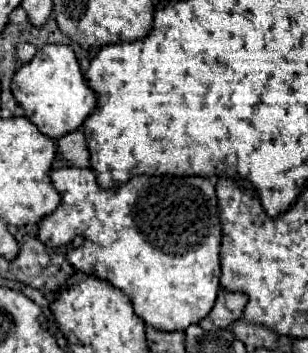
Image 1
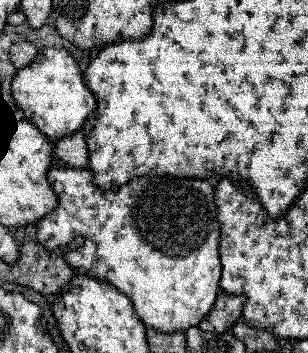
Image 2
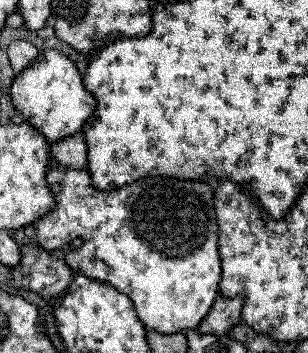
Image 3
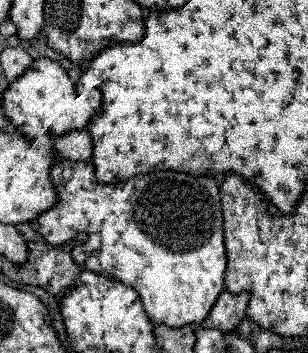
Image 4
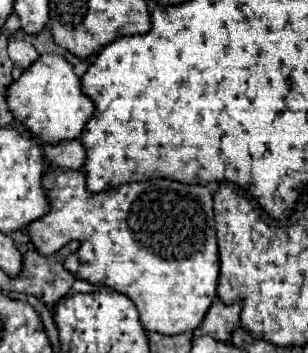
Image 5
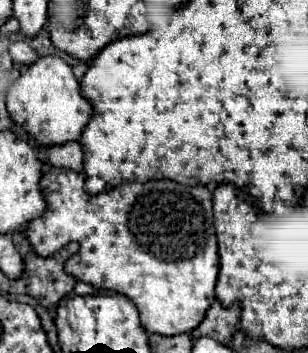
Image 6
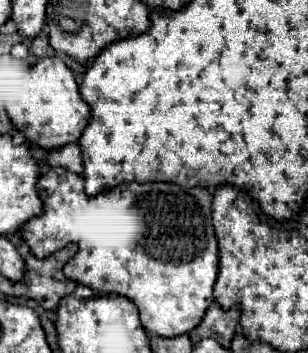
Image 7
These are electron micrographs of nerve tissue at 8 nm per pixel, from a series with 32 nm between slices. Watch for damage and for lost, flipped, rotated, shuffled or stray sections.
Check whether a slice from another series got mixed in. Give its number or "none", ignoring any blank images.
none

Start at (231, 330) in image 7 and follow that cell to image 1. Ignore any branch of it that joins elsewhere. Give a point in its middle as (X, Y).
(229, 309)

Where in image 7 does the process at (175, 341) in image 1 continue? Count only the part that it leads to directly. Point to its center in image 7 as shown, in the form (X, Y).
(174, 352)

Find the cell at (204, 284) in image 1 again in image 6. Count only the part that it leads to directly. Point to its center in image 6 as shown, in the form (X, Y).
(155, 242)

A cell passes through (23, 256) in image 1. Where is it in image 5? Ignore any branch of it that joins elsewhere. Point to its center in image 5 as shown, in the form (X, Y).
(44, 278)

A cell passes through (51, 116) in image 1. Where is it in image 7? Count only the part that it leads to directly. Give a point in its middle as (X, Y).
(45, 104)

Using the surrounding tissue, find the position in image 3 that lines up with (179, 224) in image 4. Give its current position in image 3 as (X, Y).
(173, 231)

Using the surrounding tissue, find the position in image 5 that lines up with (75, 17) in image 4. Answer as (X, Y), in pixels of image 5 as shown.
(81, 10)

